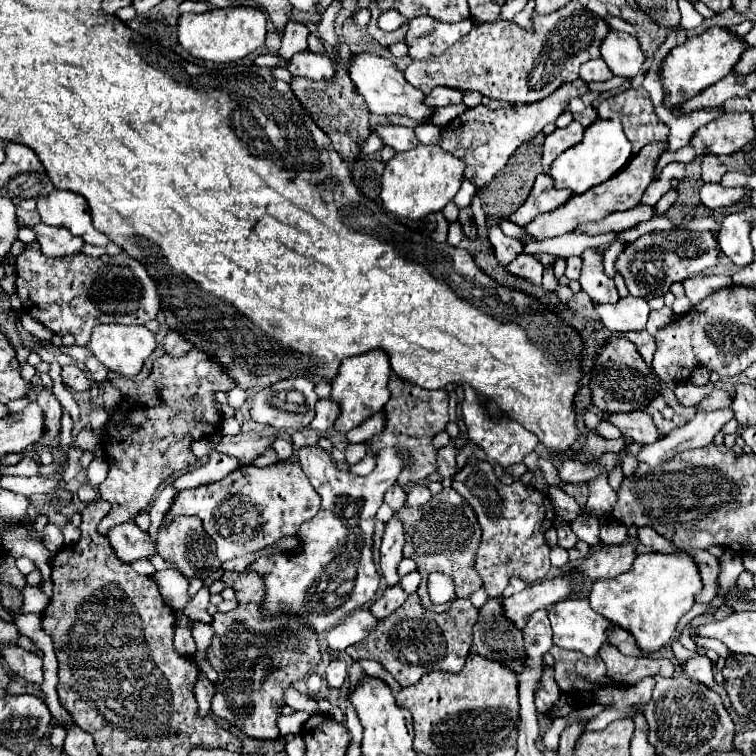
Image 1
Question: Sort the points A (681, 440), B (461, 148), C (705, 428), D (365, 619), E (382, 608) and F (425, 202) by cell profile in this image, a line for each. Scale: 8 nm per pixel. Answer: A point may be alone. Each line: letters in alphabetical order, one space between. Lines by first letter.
A C
B
D
E
F

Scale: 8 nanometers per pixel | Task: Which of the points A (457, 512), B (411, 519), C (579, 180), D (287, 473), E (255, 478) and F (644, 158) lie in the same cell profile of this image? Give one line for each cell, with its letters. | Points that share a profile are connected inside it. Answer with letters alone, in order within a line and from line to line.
A B
C
D E
F

